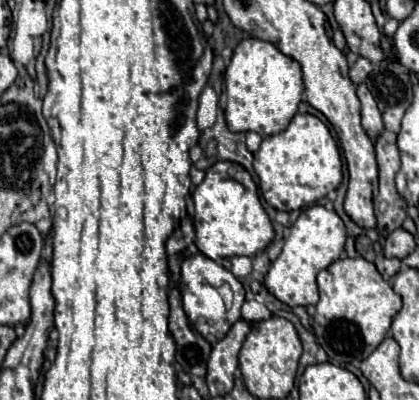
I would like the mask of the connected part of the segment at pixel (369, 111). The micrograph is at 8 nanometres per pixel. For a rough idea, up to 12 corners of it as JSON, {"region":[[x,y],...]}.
{"region":[[358,85],[362,103],[362,127],[372,141],[384,133],[376,101]]}

